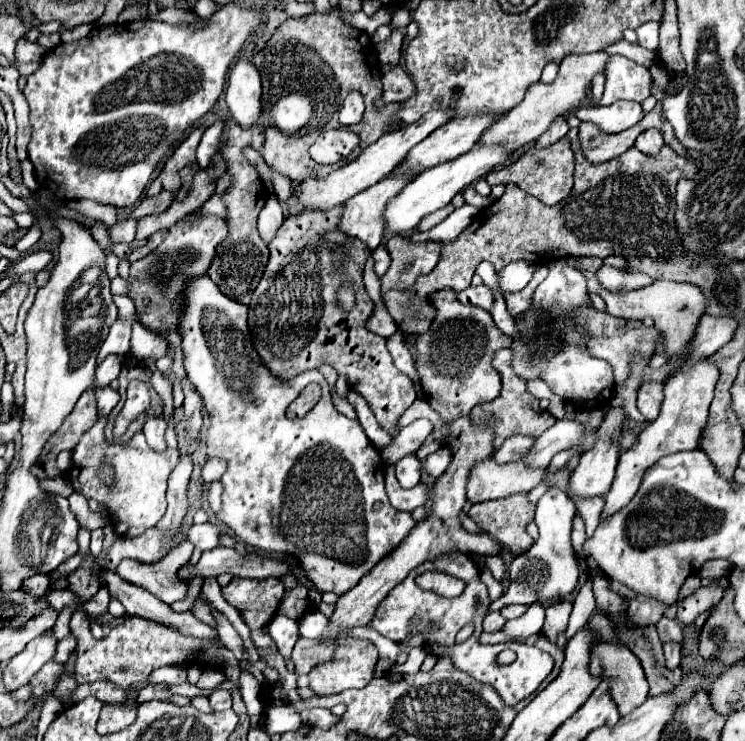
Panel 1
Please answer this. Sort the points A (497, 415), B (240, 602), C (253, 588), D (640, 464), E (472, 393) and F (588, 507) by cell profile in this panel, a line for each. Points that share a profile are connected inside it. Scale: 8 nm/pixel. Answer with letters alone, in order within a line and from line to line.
A
B C
D
E
F

